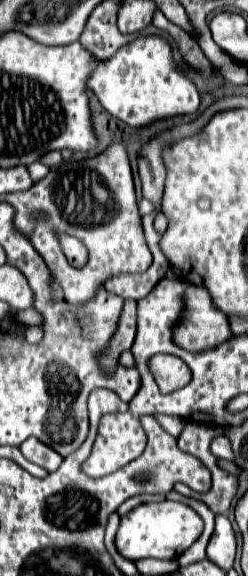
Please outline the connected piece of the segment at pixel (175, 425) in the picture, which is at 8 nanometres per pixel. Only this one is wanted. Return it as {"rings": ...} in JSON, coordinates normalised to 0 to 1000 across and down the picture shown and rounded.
{"rings":[[[625,719],[617,726],[649,736],[649,743],[657,743],[673,753],[690,753],[690,757],[706,757],[706,760],[730,753],[730,747],[738,747],[738,740],[746,740],[746,729],[738,729],[738,726],[722,726],[722,722]]]}

